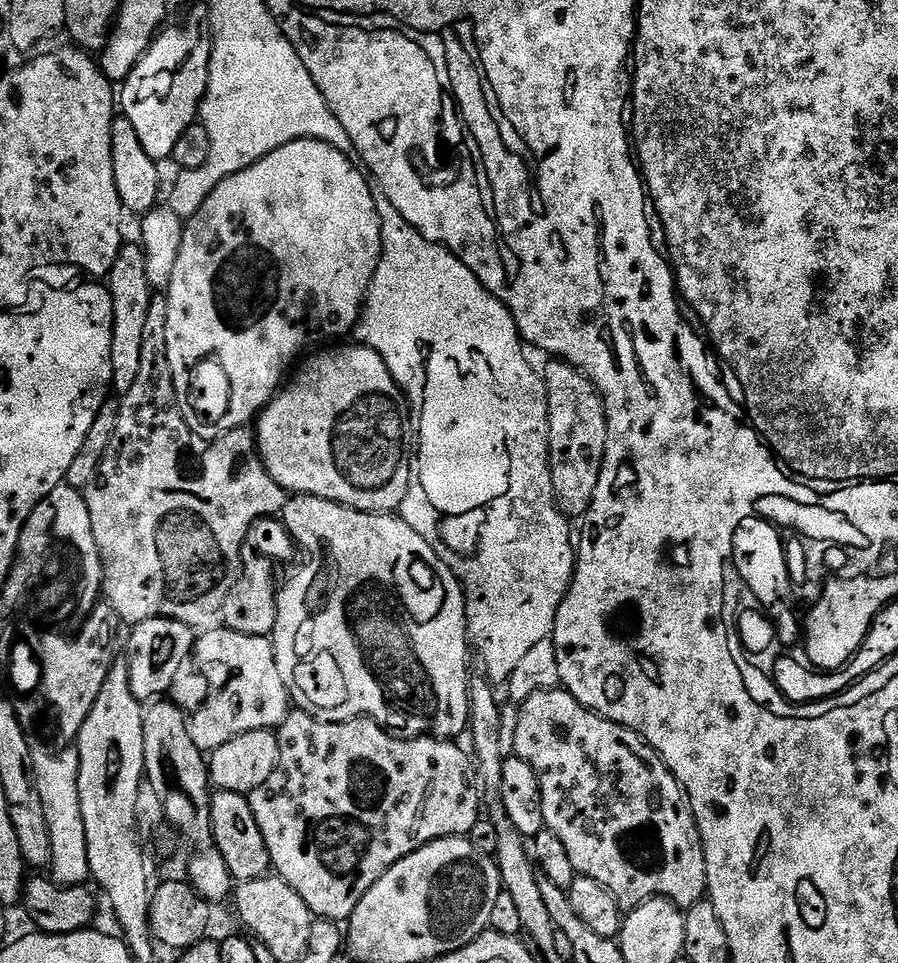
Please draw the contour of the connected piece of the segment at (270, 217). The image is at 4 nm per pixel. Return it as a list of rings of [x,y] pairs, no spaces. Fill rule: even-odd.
[[[295,140],[283,144],[281,148],[266,154],[246,170],[218,182],[210,198],[202,202],[198,214],[187,217],[181,249],[174,264],[173,276],[166,289],[168,297],[166,350],[174,378],[176,405],[186,426],[190,426],[195,436],[207,441],[216,440],[219,436],[225,436],[230,430],[251,425],[259,417],[261,410],[280,391],[286,380],[284,372],[293,371],[297,363],[296,355],[307,344],[320,344],[323,340],[339,341],[336,339],[346,335],[347,332],[349,335],[360,320],[360,313],[364,311],[364,298],[368,294],[368,287],[374,278],[374,270],[382,254],[382,230],[376,206],[378,198],[375,193],[372,194],[368,186],[369,177],[359,167],[356,169],[348,158],[350,158],[348,152],[339,152],[324,140]]]

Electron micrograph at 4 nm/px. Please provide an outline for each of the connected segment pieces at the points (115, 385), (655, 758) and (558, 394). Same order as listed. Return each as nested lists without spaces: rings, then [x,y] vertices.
[[[125,243],[120,249],[118,258],[114,258],[114,266],[106,277],[108,293],[114,298],[112,314],[112,341],[110,342],[110,366],[112,367],[111,389],[115,395],[121,396],[134,386],[134,378],[138,378],[138,366],[142,362],[142,333],[146,330],[146,314],[150,314],[150,302],[154,289],[146,276],[146,258],[141,245]]]
[[[563,690],[535,692],[529,700],[519,705],[517,712],[520,713],[516,716],[516,729],[512,732],[511,751],[518,759],[526,761],[534,770],[542,798],[544,827],[547,831],[554,833],[558,842],[562,842],[562,846],[566,846],[566,854],[570,854],[570,862],[577,874],[594,878],[594,882],[606,886],[606,890],[616,899],[621,910],[631,910],[653,898],[671,900],[677,908],[687,910],[705,899],[708,890],[708,875],[696,817],[693,816],[692,809],[688,806],[683,788],[672,775],[672,771],[664,765],[664,759],[658,752],[648,747],[637,732],[631,732],[629,728],[623,728],[620,724],[615,724],[613,720],[596,715],[595,712],[582,707],[569,692]]]
[[[559,358],[547,362],[549,364],[542,368],[542,379],[548,399],[548,461],[552,493],[563,516],[583,518],[598,486],[608,441],[604,401],[580,369]]]

